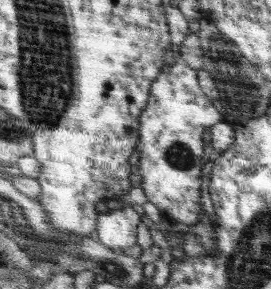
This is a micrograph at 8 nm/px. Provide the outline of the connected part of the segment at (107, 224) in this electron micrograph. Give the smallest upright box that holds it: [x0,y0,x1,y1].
[97,205,147,248]

